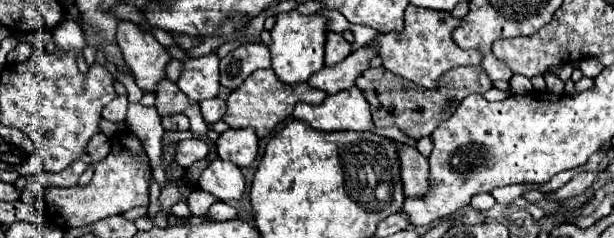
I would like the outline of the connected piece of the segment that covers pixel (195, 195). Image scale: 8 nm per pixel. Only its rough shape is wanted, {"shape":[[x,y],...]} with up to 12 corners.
{"shape":[[202,189],[187,199],[190,214],[202,217],[218,199]]}

